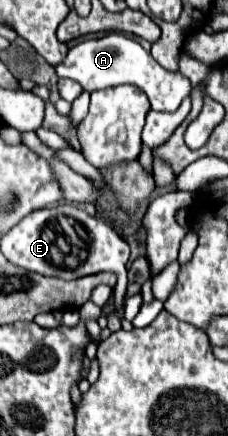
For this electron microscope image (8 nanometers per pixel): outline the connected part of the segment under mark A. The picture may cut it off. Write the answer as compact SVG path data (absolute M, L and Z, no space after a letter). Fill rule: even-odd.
M117 32L105 34L103 38L83 40L77 46L69 48L63 62L55 66L55 74L59 78L69 78L69 80L79 82L81 88L87 92L111 88L121 82L135 84L147 94L147 98L151 102L151 110L159 110L159 112L175 112L179 108L181 100L185 98L185 94L191 92L191 84L185 76L181 76L179 72L169 72L169 70L161 68L153 60L153 56L141 48L141 44L137 40L117 34Z

